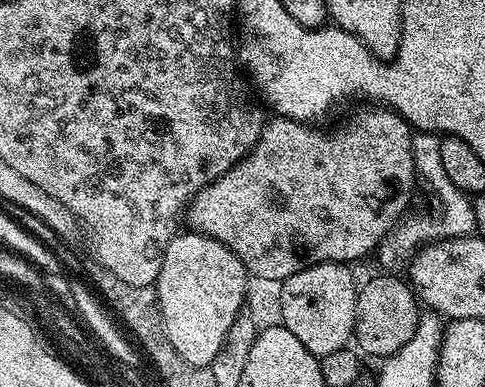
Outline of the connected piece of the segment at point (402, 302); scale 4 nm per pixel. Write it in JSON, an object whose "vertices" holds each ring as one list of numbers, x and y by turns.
{"vertices":[[390,272,378,273,382,274,361,283,356,300,358,319,354,322,353,341,356,346,358,342,357,349,363,355,371,354,372,357,378,358,377,360,385,360,400,352,400,348,404,348,404,344,412,340,418,327,420,303,409,281,402,279,401,282,400,279,394,278,398,276]]}

